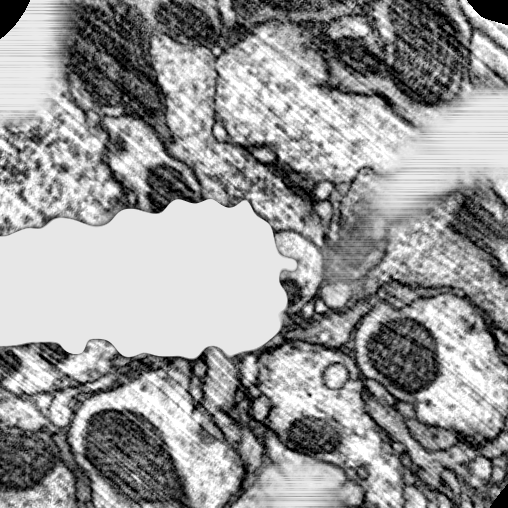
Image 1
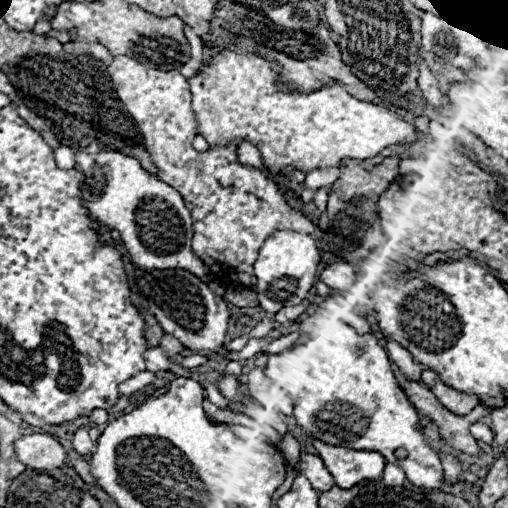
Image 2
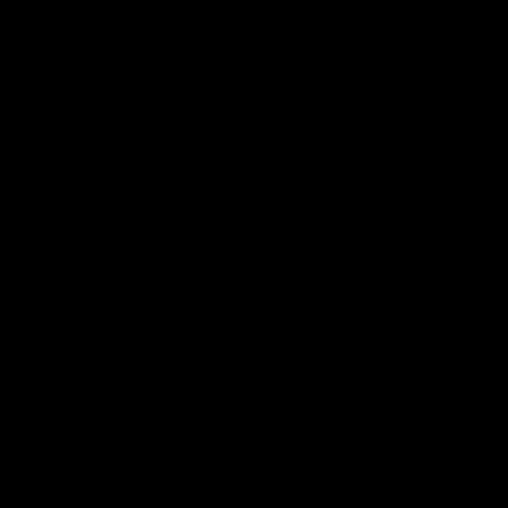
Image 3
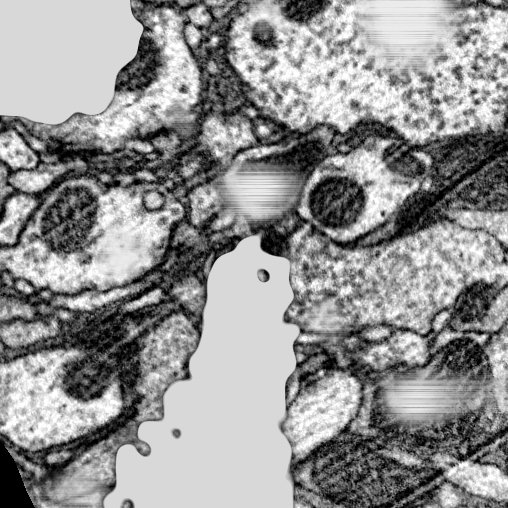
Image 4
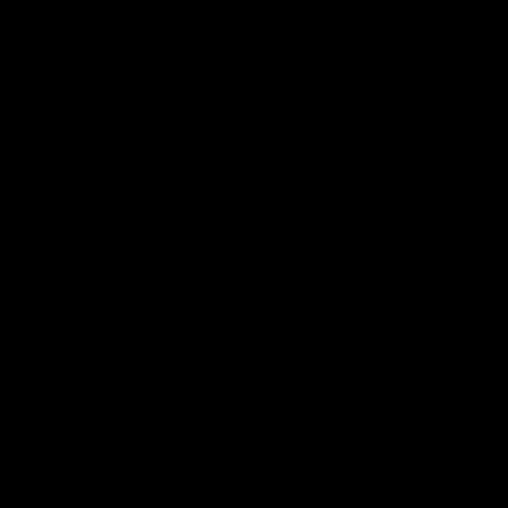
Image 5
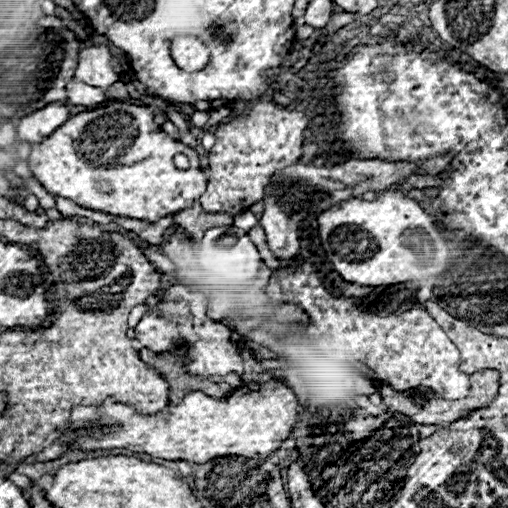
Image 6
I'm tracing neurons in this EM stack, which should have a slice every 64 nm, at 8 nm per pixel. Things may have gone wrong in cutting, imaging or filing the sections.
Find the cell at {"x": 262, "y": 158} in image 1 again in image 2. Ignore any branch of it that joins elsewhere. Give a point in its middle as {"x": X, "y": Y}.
{"x": 247, "y": 153}

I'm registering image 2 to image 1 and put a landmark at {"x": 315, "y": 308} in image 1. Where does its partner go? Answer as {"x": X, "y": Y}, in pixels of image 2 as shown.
{"x": 318, "y": 295}

